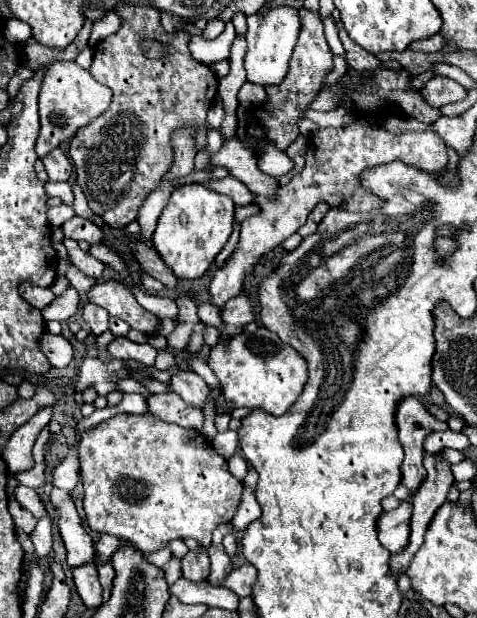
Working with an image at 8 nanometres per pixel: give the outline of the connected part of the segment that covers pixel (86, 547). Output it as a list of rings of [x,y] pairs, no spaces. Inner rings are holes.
[[[53,488],[49,498],[53,508],[59,512],[57,528],[67,550],[67,564],[73,568],[95,560],[95,544],[91,536],[85,532],[85,528],[81,526],[81,518],[75,510],[75,504],[69,492]]]

